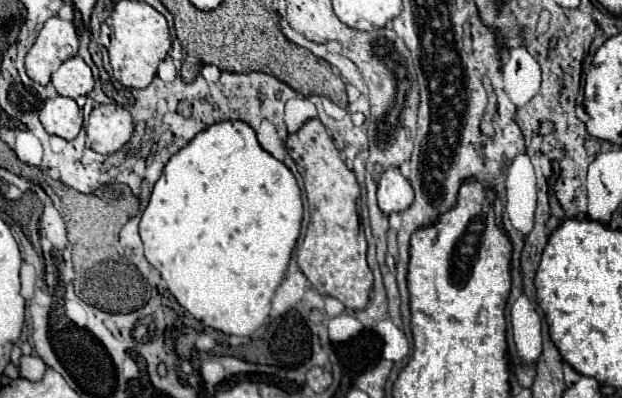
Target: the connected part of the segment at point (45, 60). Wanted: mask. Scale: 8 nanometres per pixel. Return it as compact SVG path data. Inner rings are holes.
M58 16L50 18L30 52L26 54L26 74L40 84L48 84L50 76L58 66L78 54L78 36L72 22Z

